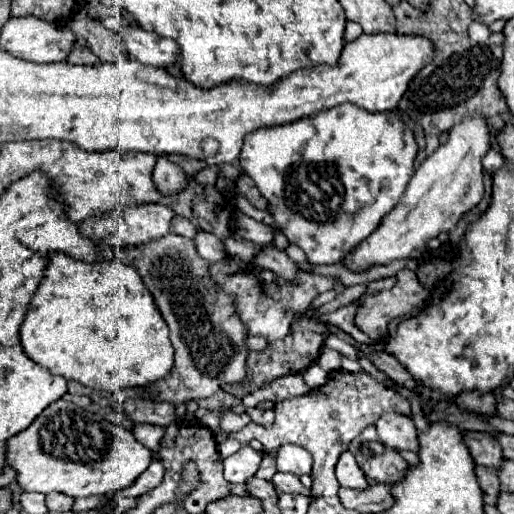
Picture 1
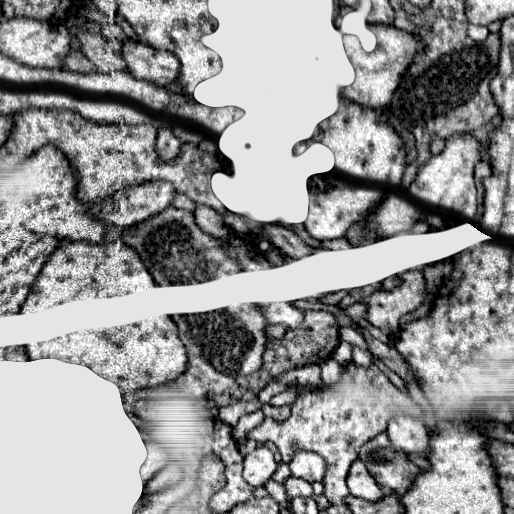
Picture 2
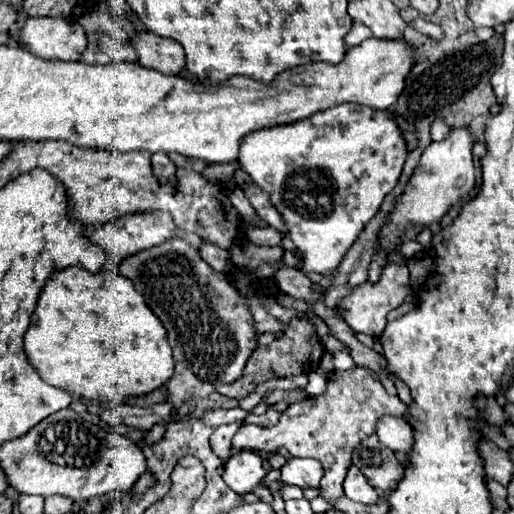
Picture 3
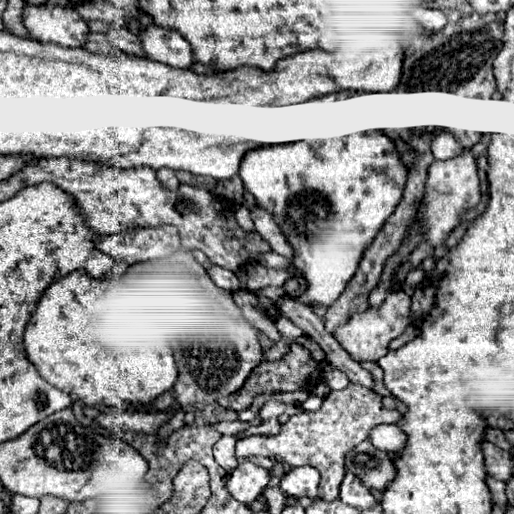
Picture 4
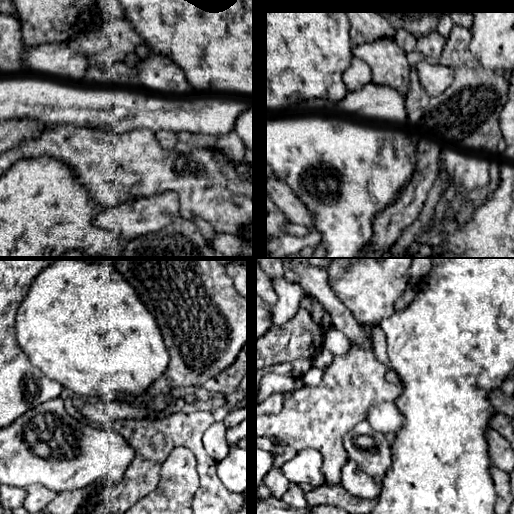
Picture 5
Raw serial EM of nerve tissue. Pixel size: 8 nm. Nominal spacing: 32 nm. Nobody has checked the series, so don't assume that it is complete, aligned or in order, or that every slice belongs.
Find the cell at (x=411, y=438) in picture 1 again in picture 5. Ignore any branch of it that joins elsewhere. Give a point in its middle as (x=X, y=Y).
(x=386, y=417)

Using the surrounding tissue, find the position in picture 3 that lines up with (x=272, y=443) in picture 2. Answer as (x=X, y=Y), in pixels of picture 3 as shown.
(x=257, y=447)

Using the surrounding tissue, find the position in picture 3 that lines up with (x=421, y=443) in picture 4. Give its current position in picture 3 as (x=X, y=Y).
(x=424, y=442)

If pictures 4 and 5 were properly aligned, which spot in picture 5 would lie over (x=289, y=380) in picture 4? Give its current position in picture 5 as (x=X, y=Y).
(x=291, y=349)

